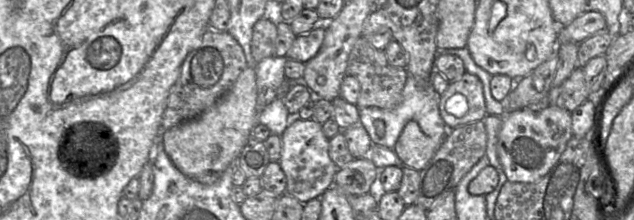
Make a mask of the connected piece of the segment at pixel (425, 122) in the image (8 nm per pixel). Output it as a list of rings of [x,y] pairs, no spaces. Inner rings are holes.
[[[408,73],[408,78],[403,89],[403,101],[393,110],[380,109],[377,107],[367,107],[359,109],[359,122],[368,132],[373,144],[393,149],[405,125],[413,120],[418,123],[422,132],[433,140],[443,140],[449,128],[445,124],[440,110],[440,94],[438,94],[431,84],[424,85],[419,83],[416,78]],[[376,121],[383,121],[385,133],[379,137],[376,131]]]

